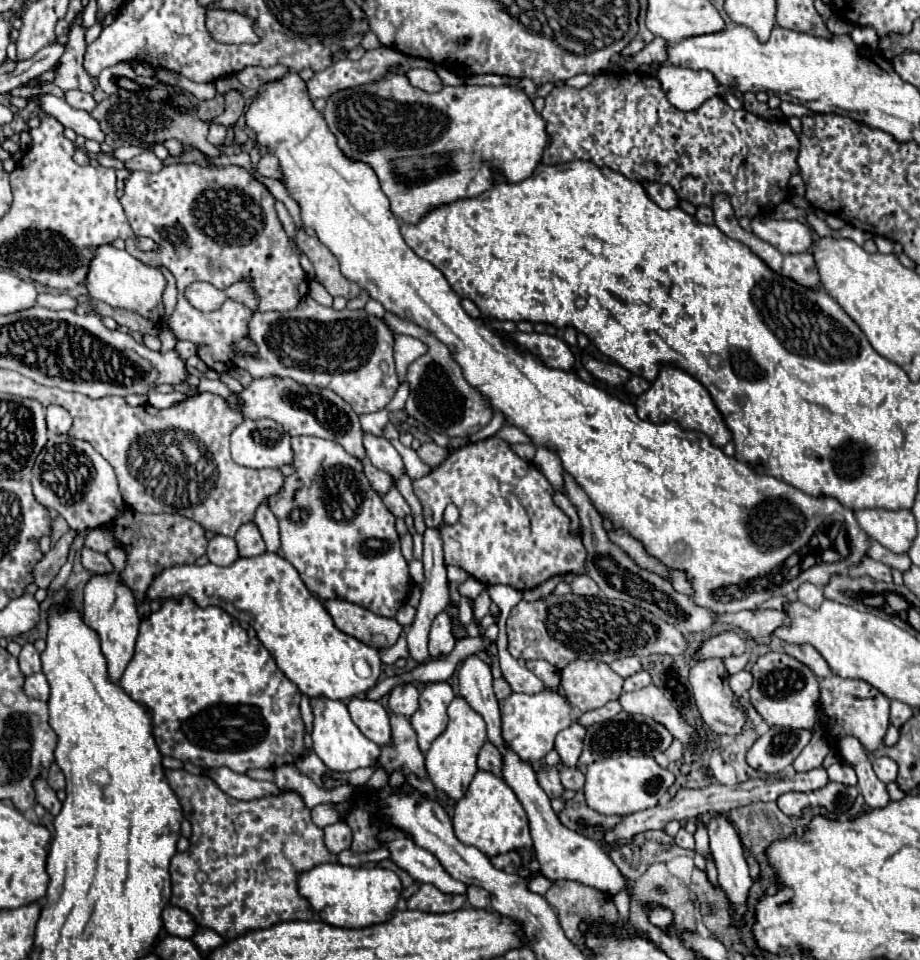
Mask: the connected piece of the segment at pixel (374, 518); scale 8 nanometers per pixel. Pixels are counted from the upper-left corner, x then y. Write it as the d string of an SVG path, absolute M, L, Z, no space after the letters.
M292 436L290 446L294 450L290 466L296 472L284 478L278 494L272 494L268 498L268 506L280 522L282 554L298 570L308 590L314 592L318 598L342 598L360 604L374 614L394 618L396 612L406 604L412 578L408 574L408 562L400 552L400 540L394 528L396 518L384 506L382 496L372 486L368 486L362 460L348 454L338 442L324 438Z

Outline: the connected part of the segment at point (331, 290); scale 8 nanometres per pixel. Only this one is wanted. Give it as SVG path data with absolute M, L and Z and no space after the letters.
M298 228L296 242L298 242L300 250L302 250L302 252L310 258L310 262L314 264L316 280L328 290L328 294L332 294L332 296L342 296L342 298L346 298L346 300L358 298L358 294L360 294L358 284L342 278L338 260L330 254L330 250L326 250L326 246L322 246L322 242L318 242L318 238L310 238L302 228Z

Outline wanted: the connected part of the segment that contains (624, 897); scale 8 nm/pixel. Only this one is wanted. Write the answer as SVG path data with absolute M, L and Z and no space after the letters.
M628 892L616 894L614 896L614 904L616 904L618 912L620 912L620 922L624 924L628 920L628 914L630 914L630 896L628 896Z

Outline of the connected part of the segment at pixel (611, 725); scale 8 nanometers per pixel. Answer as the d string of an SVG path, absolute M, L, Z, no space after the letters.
M620 712L612 720L604 724L592 724L586 728L586 740L584 740L584 750L578 760L578 768L588 766L596 760L610 758L610 756L620 756L620 754L630 754L630 756L654 756L656 752L664 752L672 744L674 736L656 720L640 716L640 714L628 714Z

